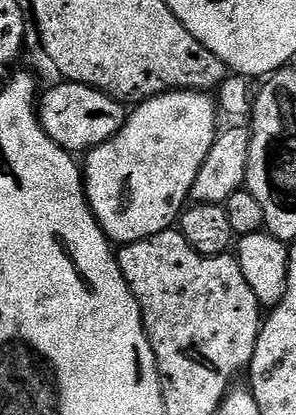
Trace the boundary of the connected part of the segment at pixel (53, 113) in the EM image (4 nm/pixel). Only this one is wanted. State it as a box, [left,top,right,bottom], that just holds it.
[40,82,127,154]

